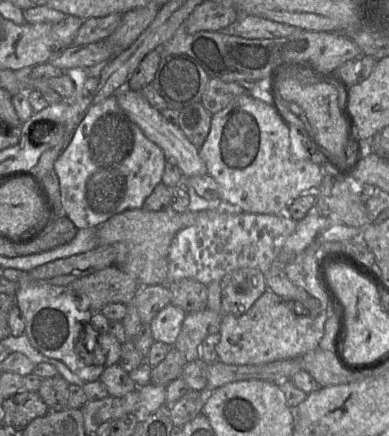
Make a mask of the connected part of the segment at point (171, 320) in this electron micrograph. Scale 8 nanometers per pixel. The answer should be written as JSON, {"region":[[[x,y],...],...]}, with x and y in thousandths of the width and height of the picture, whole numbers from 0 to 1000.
{"region":[[[442,695],[424,702],[383,741],[396,780],[447,794],[476,722],[465,706]]]}

